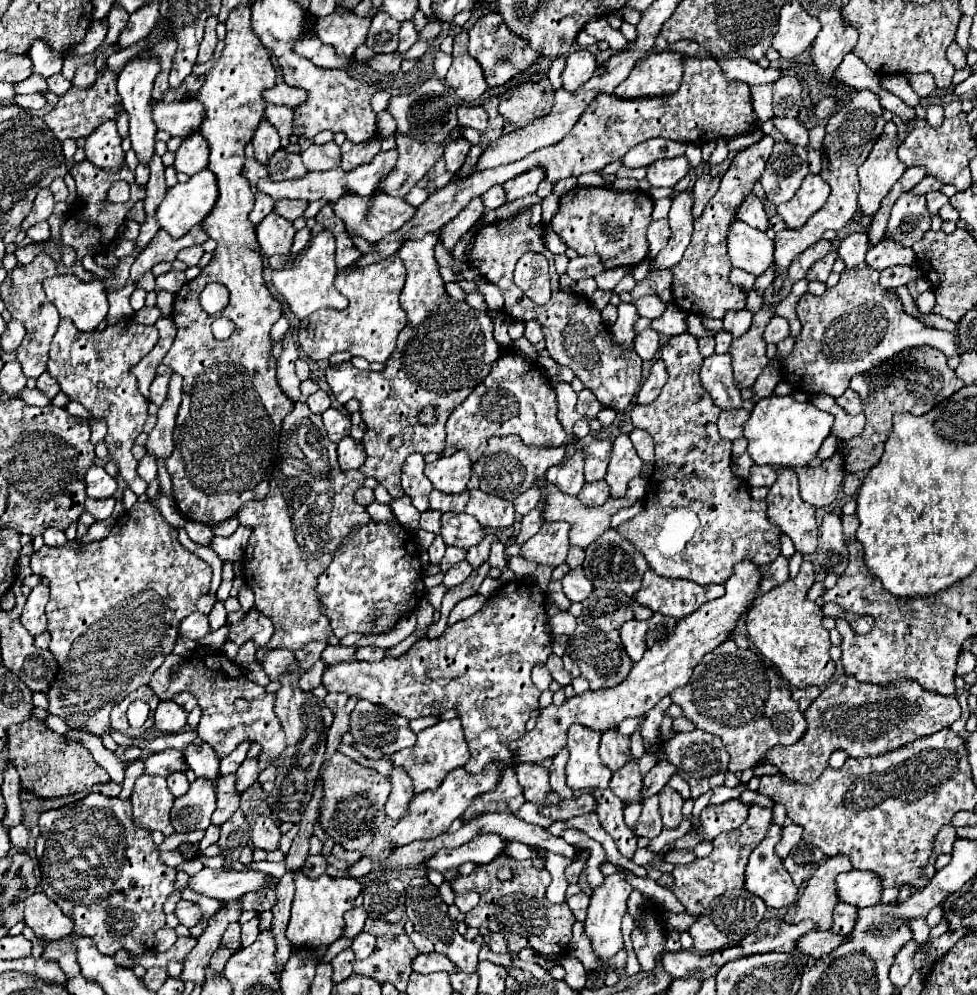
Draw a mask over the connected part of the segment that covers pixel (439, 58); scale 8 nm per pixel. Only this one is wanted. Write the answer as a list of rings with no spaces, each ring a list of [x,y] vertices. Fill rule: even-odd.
[[[437,51],[435,59],[433,59],[433,67],[435,67],[437,77],[443,81],[445,75],[447,75],[447,71],[449,71],[449,67],[451,67],[451,55],[445,55],[445,53]]]

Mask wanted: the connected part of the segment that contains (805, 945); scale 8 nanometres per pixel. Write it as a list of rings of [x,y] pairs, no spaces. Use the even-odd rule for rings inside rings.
[[[811,931],[797,943],[797,951],[803,951],[805,955],[819,959],[819,957],[831,953],[835,947],[839,947],[841,941],[845,941],[845,939],[847,939],[847,935],[837,935],[833,931]]]

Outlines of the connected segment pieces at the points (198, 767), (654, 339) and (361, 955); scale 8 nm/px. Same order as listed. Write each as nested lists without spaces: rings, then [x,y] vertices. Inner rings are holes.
[[[193,739],[185,749],[185,759],[189,769],[195,771],[197,777],[207,777],[213,783],[217,781],[219,773],[219,757],[203,739]]]
[[[645,329],[635,337],[635,353],[643,361],[653,361],[657,351],[659,351],[659,333],[655,333],[653,329]]]
[[[365,931],[359,933],[359,937],[353,939],[351,949],[353,949],[353,953],[355,953],[357,959],[365,959],[365,957],[369,957],[371,951],[375,949],[375,935],[365,933]]]

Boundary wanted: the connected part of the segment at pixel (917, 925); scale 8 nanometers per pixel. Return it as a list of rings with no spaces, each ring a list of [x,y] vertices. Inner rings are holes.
[[[911,919],[909,925],[911,925],[911,931],[913,931],[913,939],[915,939],[917,943],[925,943],[925,941],[929,939],[931,927],[927,925],[925,919]]]

